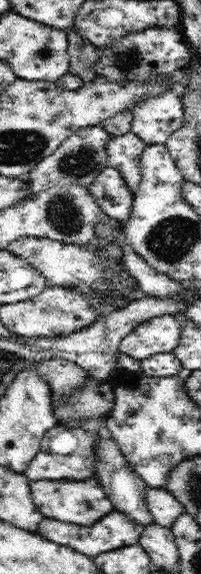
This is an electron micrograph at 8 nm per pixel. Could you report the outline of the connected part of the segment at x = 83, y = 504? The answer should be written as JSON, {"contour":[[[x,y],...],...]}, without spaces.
{"contour":[[[30,479],[28,485],[35,506],[46,518],[66,523],[92,525],[96,519],[104,517],[106,513],[115,509],[104,488],[97,481]]]}

